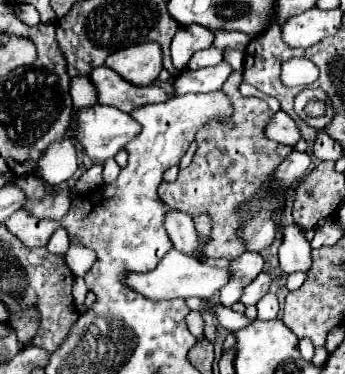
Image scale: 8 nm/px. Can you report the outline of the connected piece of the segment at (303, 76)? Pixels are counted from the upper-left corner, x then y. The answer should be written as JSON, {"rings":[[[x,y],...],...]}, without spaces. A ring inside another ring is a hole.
{"rings":[[[292,58],[283,63],[281,81],[284,85],[310,86],[316,80],[316,64],[306,58]]]}

